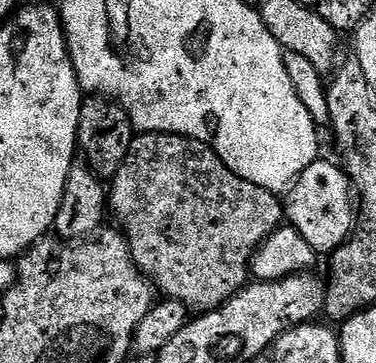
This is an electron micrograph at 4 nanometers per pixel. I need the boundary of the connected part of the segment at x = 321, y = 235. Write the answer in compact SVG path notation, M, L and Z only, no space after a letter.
M326 158L315 160L287 189L283 215L286 223L313 246L315 253L335 252L351 239L357 227L357 200L347 173L338 163L330 164Z

